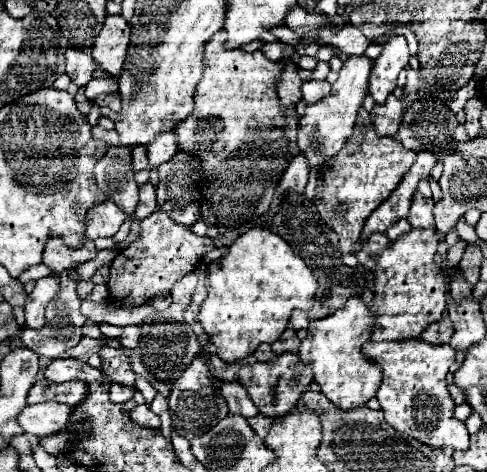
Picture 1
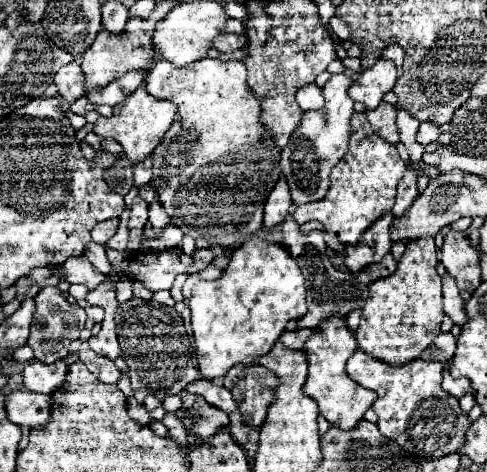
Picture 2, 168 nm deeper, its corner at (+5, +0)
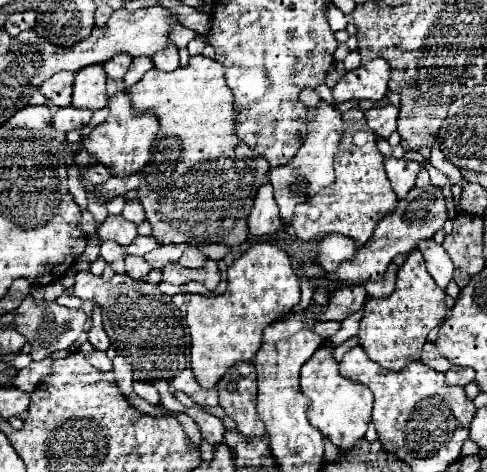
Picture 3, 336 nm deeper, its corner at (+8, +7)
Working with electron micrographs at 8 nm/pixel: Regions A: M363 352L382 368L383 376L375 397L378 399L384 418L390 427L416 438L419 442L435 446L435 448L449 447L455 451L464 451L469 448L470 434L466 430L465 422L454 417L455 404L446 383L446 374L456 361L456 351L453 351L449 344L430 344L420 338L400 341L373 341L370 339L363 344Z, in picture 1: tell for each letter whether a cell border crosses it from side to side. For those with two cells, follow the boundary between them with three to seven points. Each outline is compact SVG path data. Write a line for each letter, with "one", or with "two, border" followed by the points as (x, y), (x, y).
A: one

